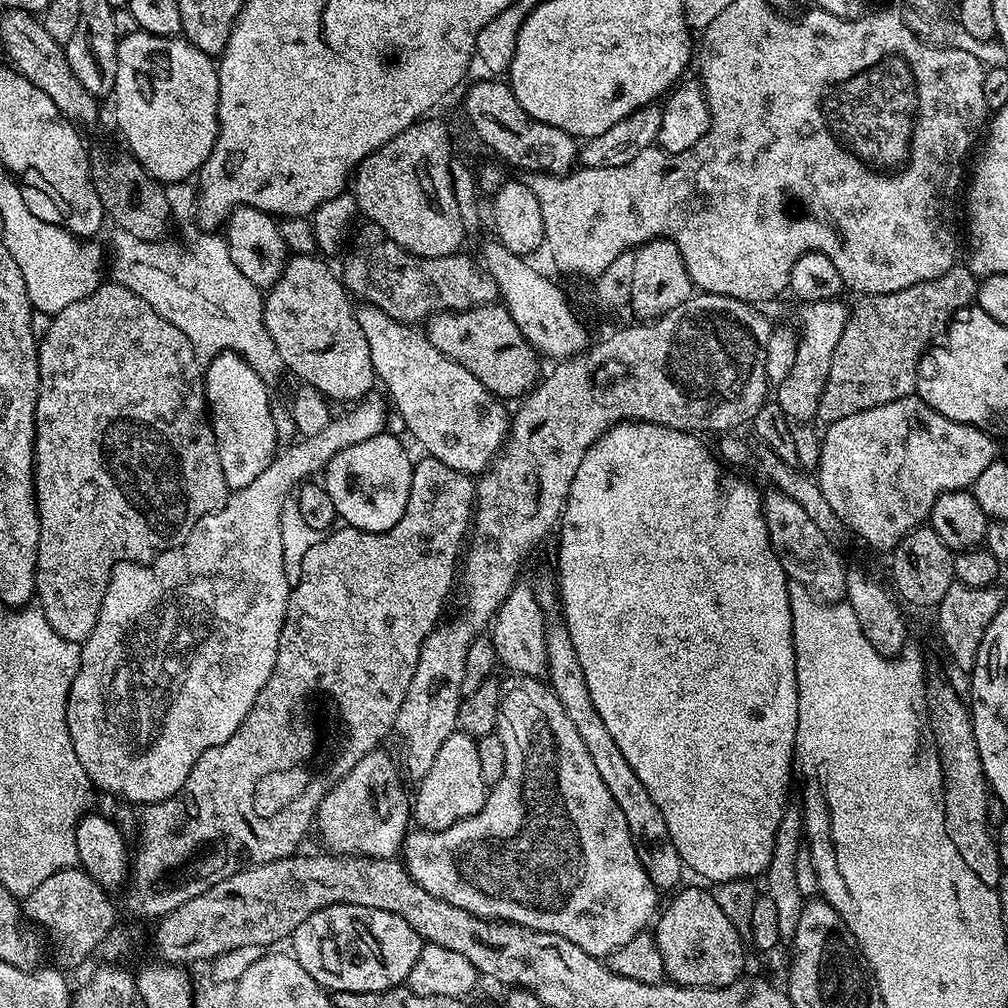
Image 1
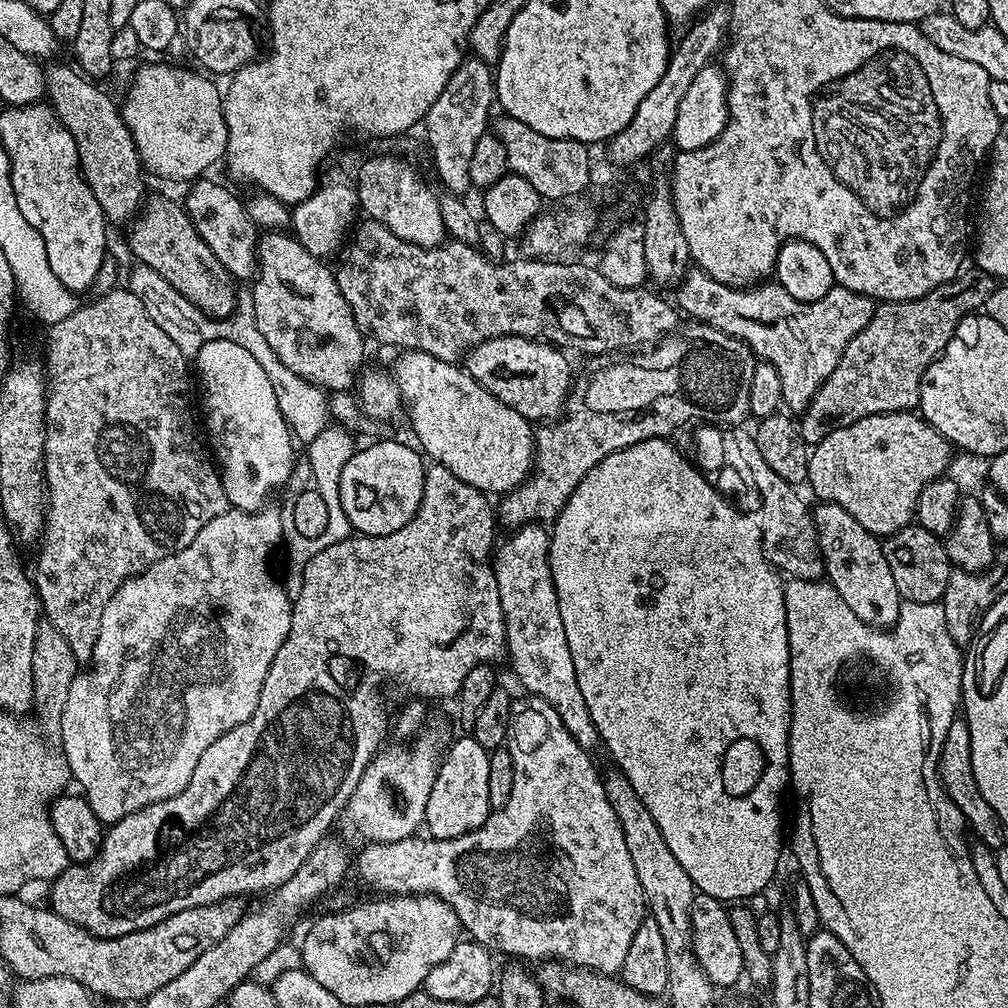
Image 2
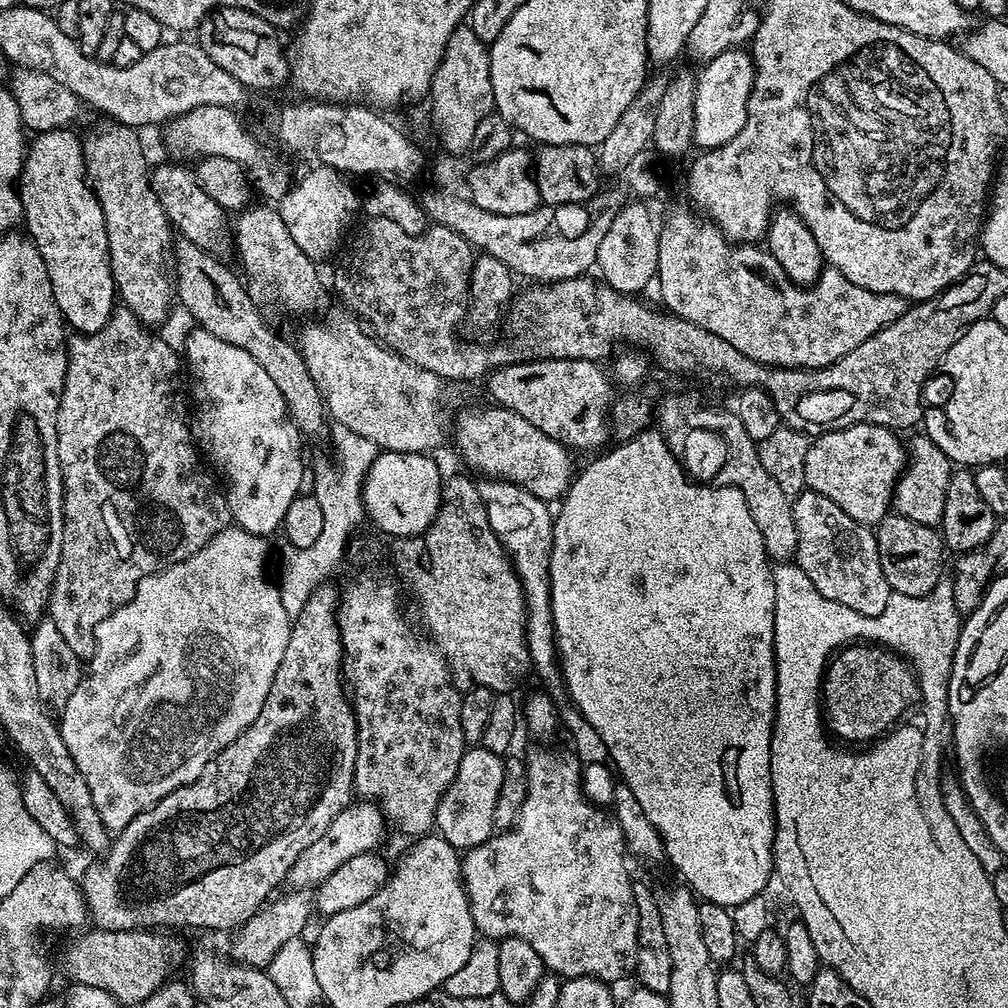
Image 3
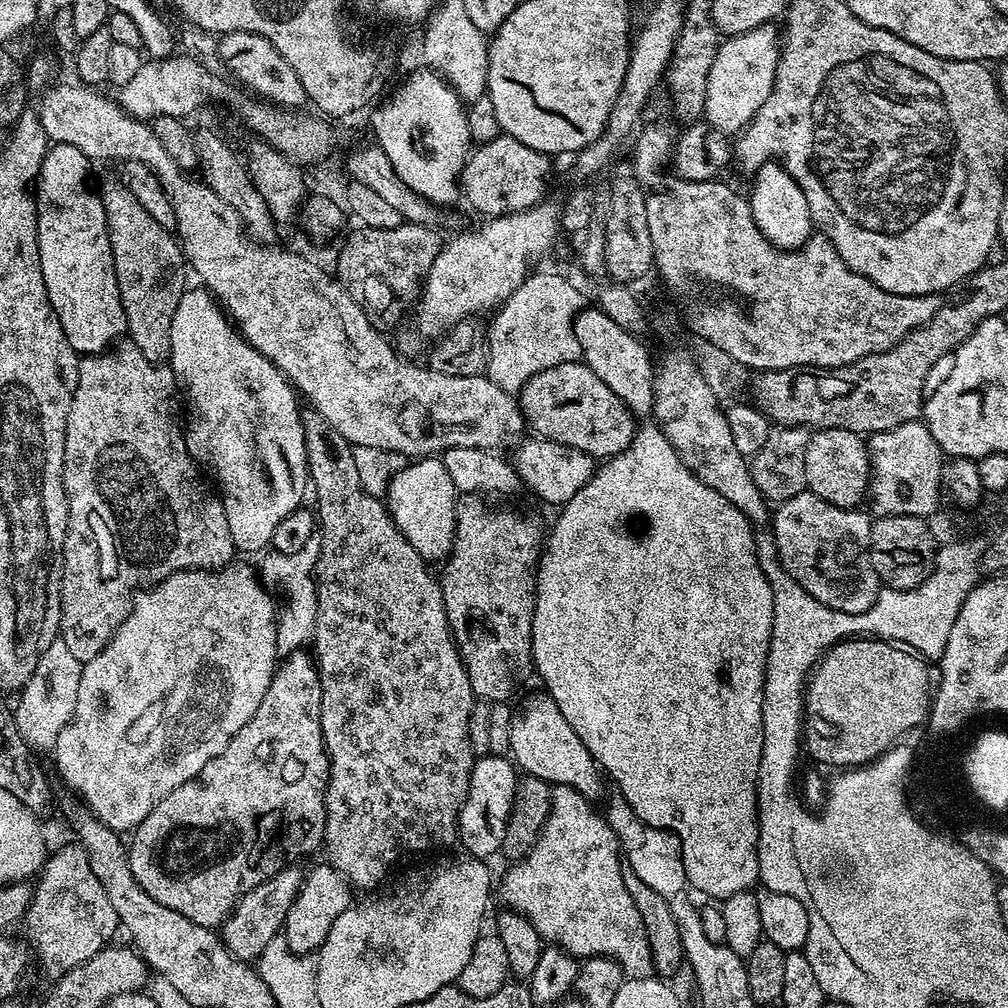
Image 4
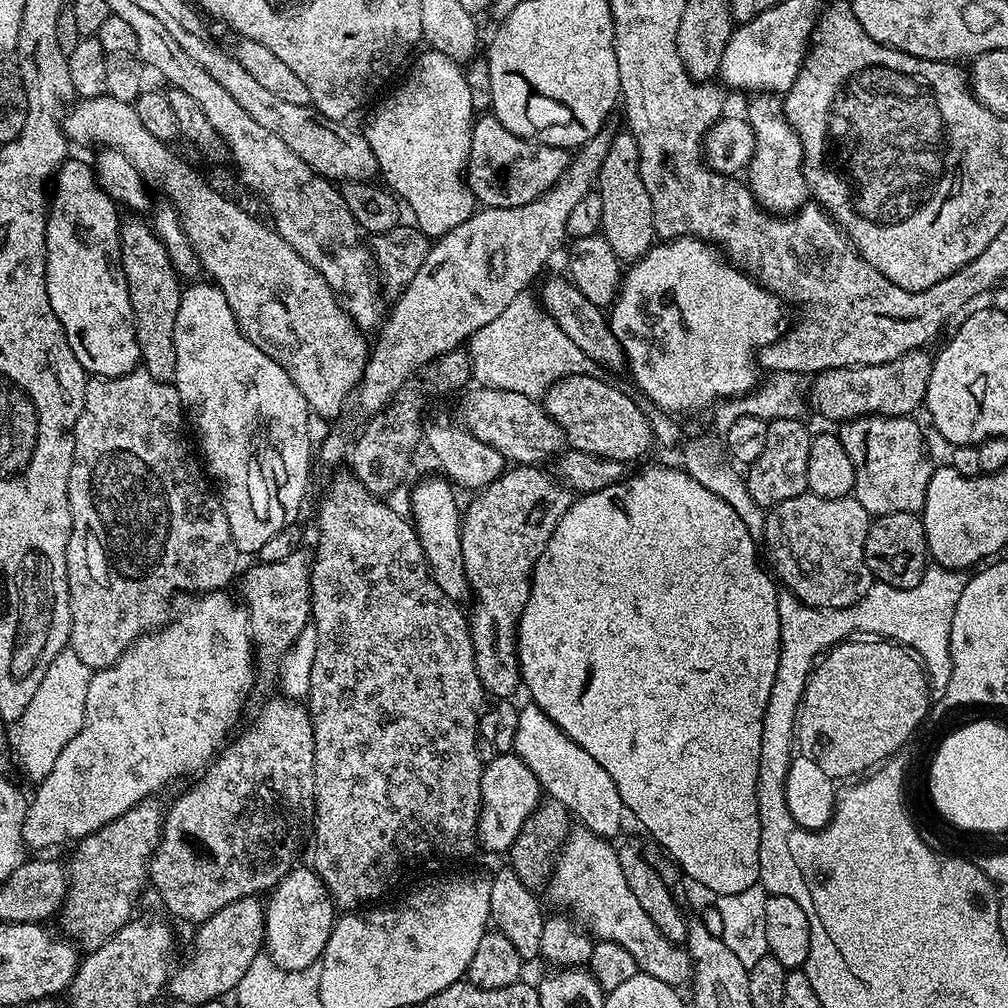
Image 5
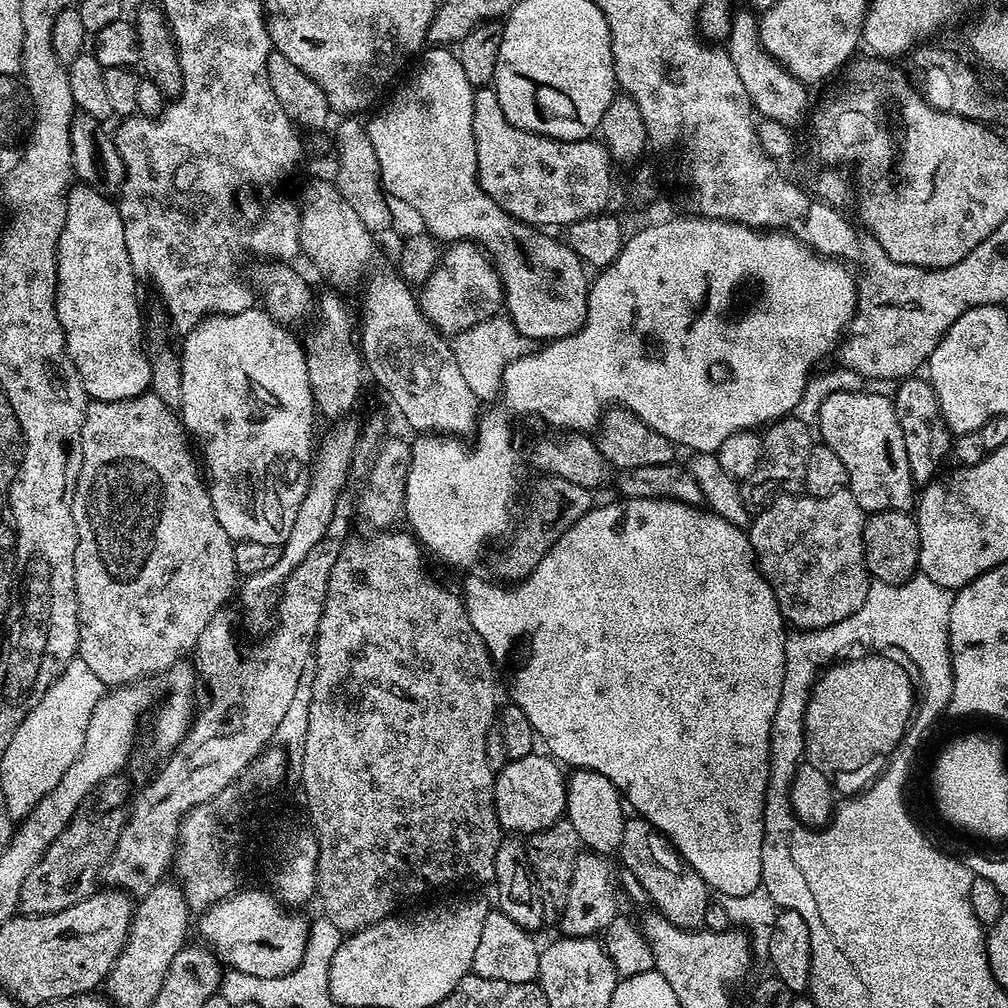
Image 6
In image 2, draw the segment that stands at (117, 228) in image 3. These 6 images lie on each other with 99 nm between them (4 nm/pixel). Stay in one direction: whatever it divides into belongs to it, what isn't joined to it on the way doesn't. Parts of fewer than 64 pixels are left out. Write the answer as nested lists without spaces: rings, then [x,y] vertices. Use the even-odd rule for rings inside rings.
[[[49,63],[44,68],[44,91],[47,103],[62,122],[62,126],[66,126],[66,130],[70,130],[70,138],[74,138],[74,142],[78,146],[80,170],[84,173],[84,180],[90,186],[94,198],[98,198],[98,206],[102,206],[105,221],[109,225],[124,223],[127,225],[140,211],[146,199],[146,191],[144,192],[146,169],[140,163],[140,155],[136,149],[134,138],[124,121],[121,105],[117,101],[115,104],[96,85],[99,83],[95,79],[81,74],[71,63],[68,63],[69,65],[51,64]]]

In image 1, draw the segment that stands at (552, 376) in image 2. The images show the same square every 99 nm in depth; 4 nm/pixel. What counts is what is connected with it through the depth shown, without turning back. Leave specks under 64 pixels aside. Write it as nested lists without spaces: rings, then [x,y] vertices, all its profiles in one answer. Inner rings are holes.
[[[493,302],[459,312],[459,317],[460,320],[456,320],[456,352],[448,348],[446,358],[458,362],[458,366],[466,366],[466,370],[497,398],[520,398],[531,392],[541,375],[540,364],[536,361],[538,353],[523,336],[508,309]]]

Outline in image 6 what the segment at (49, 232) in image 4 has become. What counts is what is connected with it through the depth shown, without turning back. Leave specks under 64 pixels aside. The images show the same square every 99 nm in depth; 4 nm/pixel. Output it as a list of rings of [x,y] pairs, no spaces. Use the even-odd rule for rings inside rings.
[[[73,183],[68,190],[66,222],[56,243],[56,309],[64,331],[68,357],[82,378],[92,400],[129,400],[151,389],[150,362],[146,347],[146,320],[140,317],[136,297],[138,277],[132,269],[122,230],[120,209],[107,195],[89,184]]]

